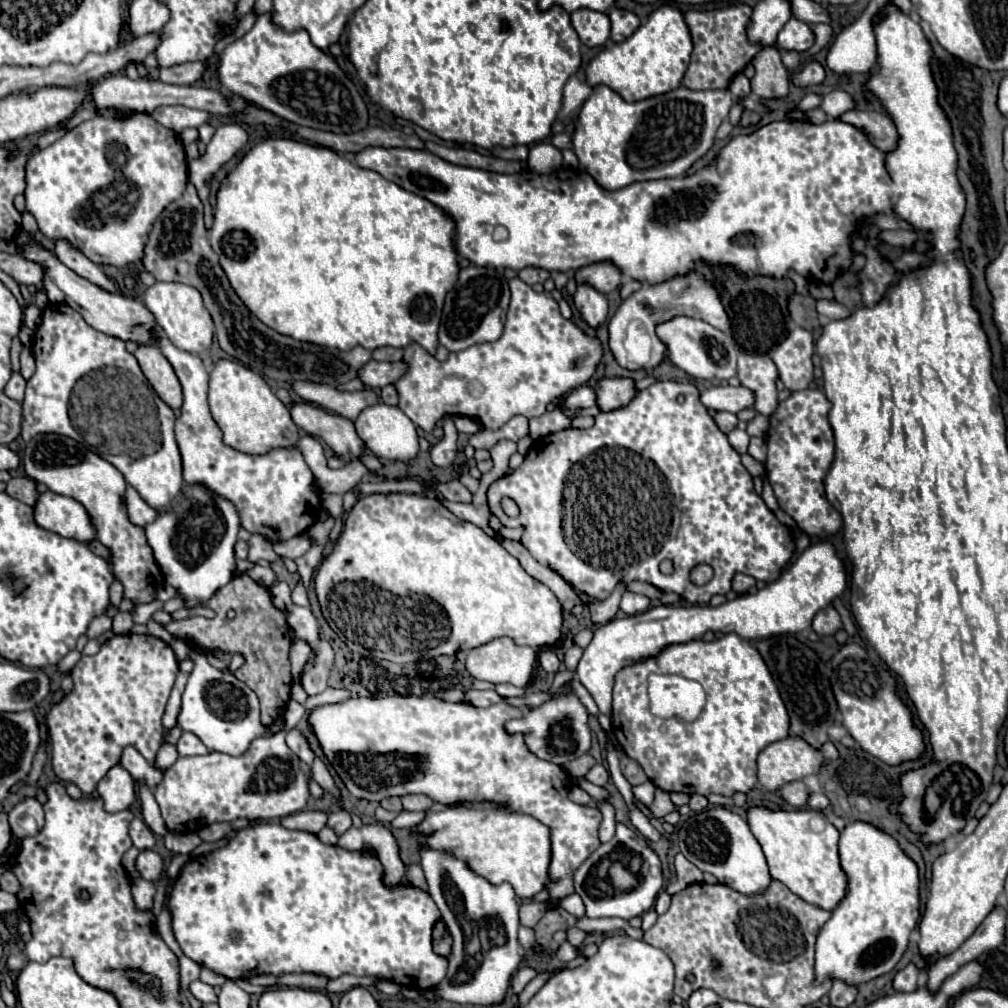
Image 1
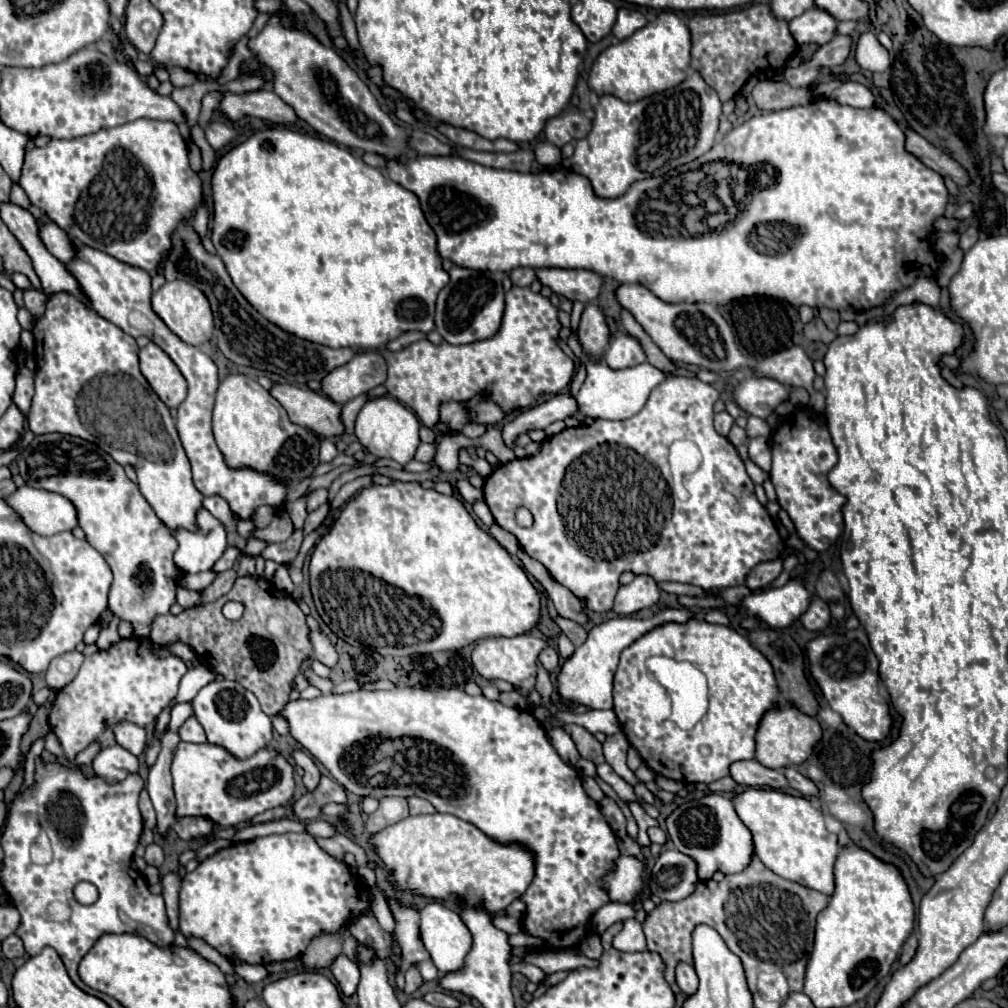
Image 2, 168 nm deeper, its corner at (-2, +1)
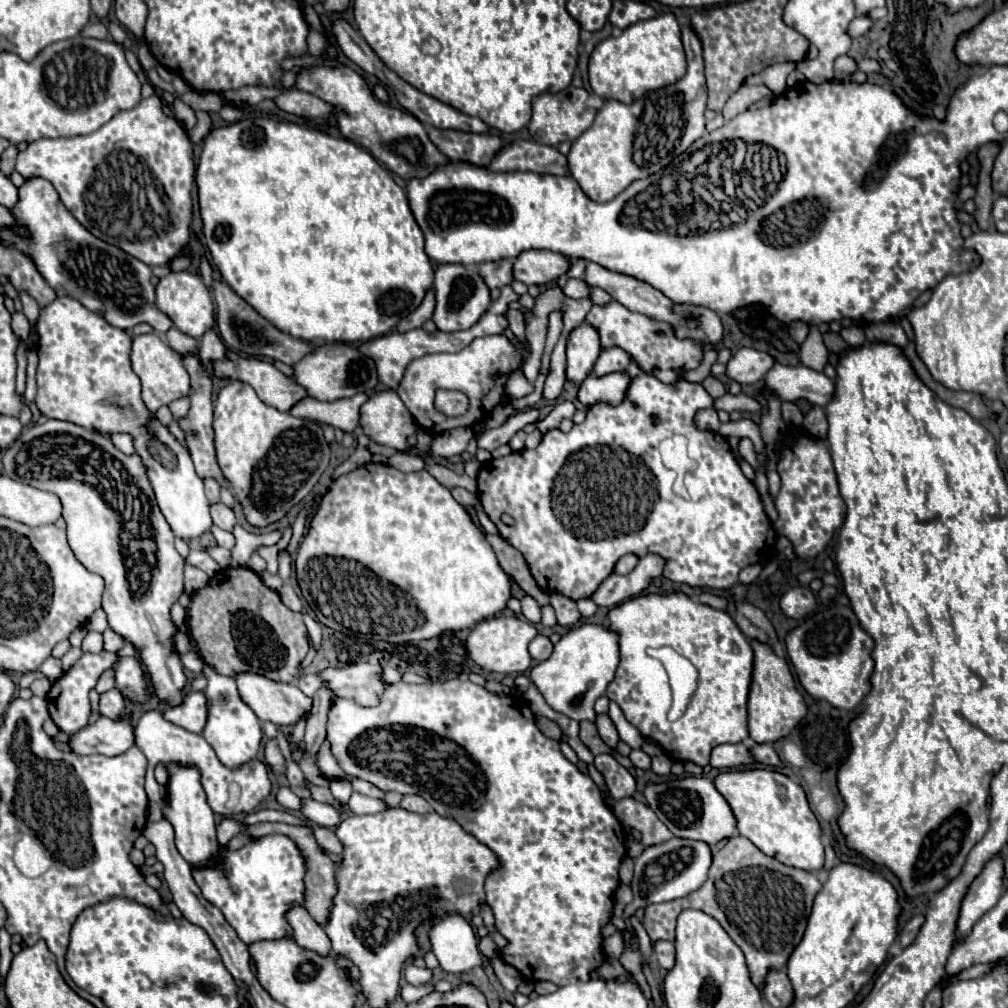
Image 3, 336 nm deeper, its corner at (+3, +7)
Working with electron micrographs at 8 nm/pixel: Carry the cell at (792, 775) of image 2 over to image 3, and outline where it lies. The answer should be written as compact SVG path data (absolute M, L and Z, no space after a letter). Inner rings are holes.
M755 743L751 747L751 753L755 757L755 761L759 761L761 765L767 765L767 767L781 767L781 761L773 749L771 743Z

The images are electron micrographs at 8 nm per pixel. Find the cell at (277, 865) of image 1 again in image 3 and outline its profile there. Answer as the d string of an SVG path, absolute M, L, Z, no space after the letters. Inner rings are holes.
M267 835L251 841L239 851L223 849L225 857L219 865L193 869L193 877L201 887L203 897L225 915L227 923L237 931L247 945L261 939L281 939L291 933L285 913L293 905L303 905L303 875L305 863L295 843L285 835Z

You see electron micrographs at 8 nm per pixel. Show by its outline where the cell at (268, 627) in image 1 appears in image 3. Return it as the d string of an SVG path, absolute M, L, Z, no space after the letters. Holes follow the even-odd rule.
M235 567L235 569L221 569L207 587L197 591L193 595L193 603L187 609L189 619L189 633L195 645L199 647L199 653L207 665L217 669L221 675L237 675L239 671L255 671L259 675L267 675L273 681L281 683L295 683L301 661L309 651L309 643L305 639L307 627L303 623L301 613L295 613L287 609L277 591L263 585L259 575L247 567Z

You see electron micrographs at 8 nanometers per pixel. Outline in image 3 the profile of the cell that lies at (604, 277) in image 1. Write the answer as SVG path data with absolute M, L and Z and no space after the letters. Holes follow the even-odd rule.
M529 249L515 257L513 279L525 285L549 285L569 269L569 261L553 251Z

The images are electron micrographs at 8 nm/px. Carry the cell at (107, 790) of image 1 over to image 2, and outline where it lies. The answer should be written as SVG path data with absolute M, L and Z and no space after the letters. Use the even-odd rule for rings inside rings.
M120 745L100 749L100 753L92 761L92 769L98 777L102 777L108 783L120 783L128 775L138 773L138 759L132 757L126 749L120 749Z

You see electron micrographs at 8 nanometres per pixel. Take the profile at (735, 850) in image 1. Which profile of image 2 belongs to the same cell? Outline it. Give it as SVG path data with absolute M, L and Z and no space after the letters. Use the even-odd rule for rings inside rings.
M710 793L702 799L692 799L682 803L668 819L666 827L674 847L692 857L698 865L698 877L702 881L710 879L716 871L724 875L742 873L754 857L754 843L750 829L740 821L734 803L718 793Z

